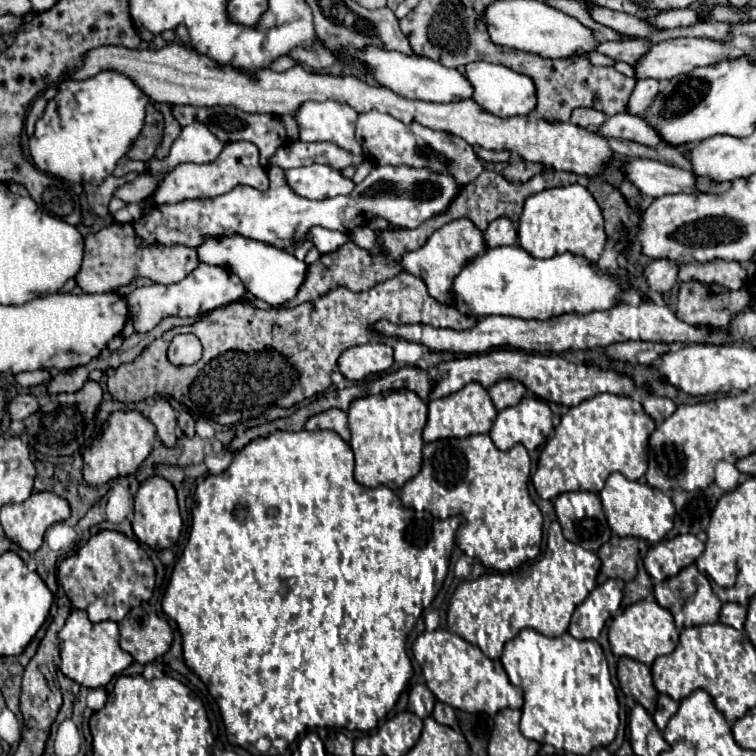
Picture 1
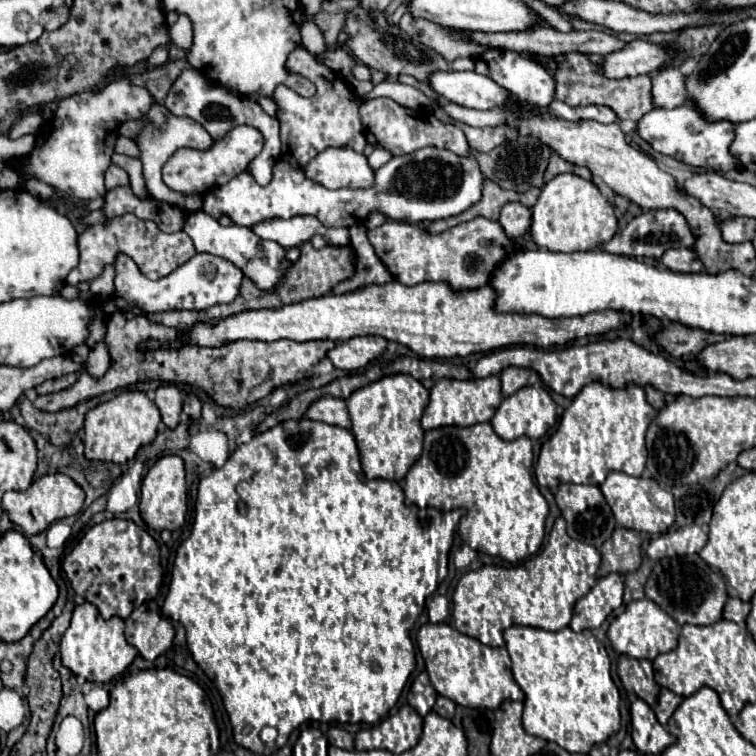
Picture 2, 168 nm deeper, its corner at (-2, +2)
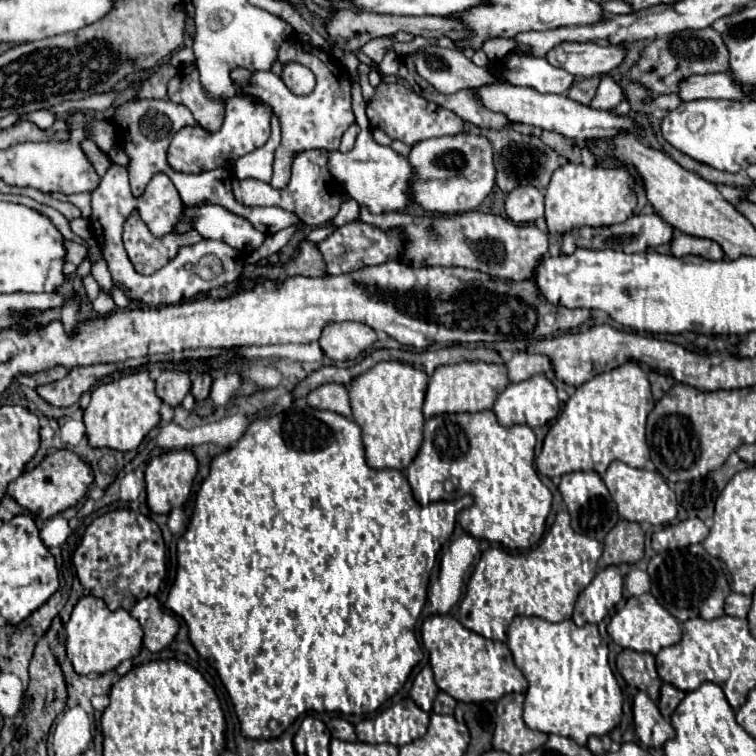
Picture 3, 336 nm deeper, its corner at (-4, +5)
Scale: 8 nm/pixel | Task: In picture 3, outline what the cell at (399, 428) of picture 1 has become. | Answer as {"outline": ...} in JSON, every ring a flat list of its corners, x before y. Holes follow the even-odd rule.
{"outline":[[380,361,350,383,350,405,354,421,362,429,366,461,372,469,406,469,422,443,422,403,428,375,408,363]]}

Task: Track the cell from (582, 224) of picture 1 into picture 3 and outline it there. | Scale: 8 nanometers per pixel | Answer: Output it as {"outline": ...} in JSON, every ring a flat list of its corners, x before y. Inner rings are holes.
{"outline":[[566,163,558,167,546,189,546,223,550,233,564,233,572,227,602,227,622,223,628,219,638,203,634,193,634,175,624,167,600,167,588,169,584,165]]}

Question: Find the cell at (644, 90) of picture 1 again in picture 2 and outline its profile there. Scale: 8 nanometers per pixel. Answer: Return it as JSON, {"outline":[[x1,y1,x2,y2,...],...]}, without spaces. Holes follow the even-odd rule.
{"outline":[[666,66,652,76,652,102,660,108,676,108,688,102,684,76,676,66]]}

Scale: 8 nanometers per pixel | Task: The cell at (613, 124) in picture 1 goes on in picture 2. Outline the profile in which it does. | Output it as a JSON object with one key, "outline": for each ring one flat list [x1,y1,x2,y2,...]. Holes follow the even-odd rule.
{"outline":[[678,106,672,110,652,108,636,122,636,132,646,140,656,152,672,156,684,164,696,168,710,168,716,172,726,172,738,168,736,158,728,152,730,142,734,140,734,124,730,122,706,122,694,106]]}

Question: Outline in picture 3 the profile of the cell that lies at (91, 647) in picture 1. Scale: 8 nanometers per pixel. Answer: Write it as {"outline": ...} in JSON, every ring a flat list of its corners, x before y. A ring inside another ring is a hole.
{"outline":[[94,595,82,597,74,609,72,617,66,623,66,653,72,661,76,673,90,675,90,673,106,673,118,667,124,659,132,659,142,649,142,627,140,623,126,611,116,609,110,611,106,603]]}

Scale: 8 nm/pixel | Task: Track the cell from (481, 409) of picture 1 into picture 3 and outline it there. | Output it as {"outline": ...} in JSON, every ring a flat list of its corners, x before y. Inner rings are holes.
{"outline":[[464,361,454,365,440,365,436,367,434,375,430,377,426,399,424,399,424,417,430,419,432,415,440,413,476,413,484,409,492,409,496,395,504,391,508,385,508,371,506,365,484,363,484,361]]}

